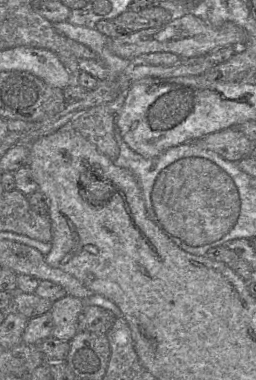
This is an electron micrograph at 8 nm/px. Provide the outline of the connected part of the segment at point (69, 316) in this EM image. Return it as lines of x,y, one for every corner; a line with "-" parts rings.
69,295
53,302
49,310
53,319
52,336
69,342
78,332
78,320
84,307
82,299

